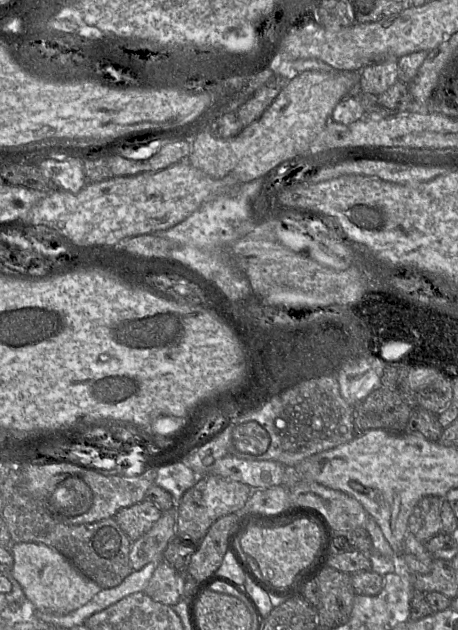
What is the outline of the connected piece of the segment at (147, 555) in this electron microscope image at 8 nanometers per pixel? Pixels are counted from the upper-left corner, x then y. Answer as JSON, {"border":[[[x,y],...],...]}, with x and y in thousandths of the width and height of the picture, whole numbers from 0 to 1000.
{"border":[[[382,802],[380,808],[356,811],[354,819],[336,830],[330,840],[303,856],[288,860],[282,887],[293,906],[310,903],[334,889],[354,887],[356,876],[365,865],[380,852],[384,852],[384,829],[386,806]]]}

